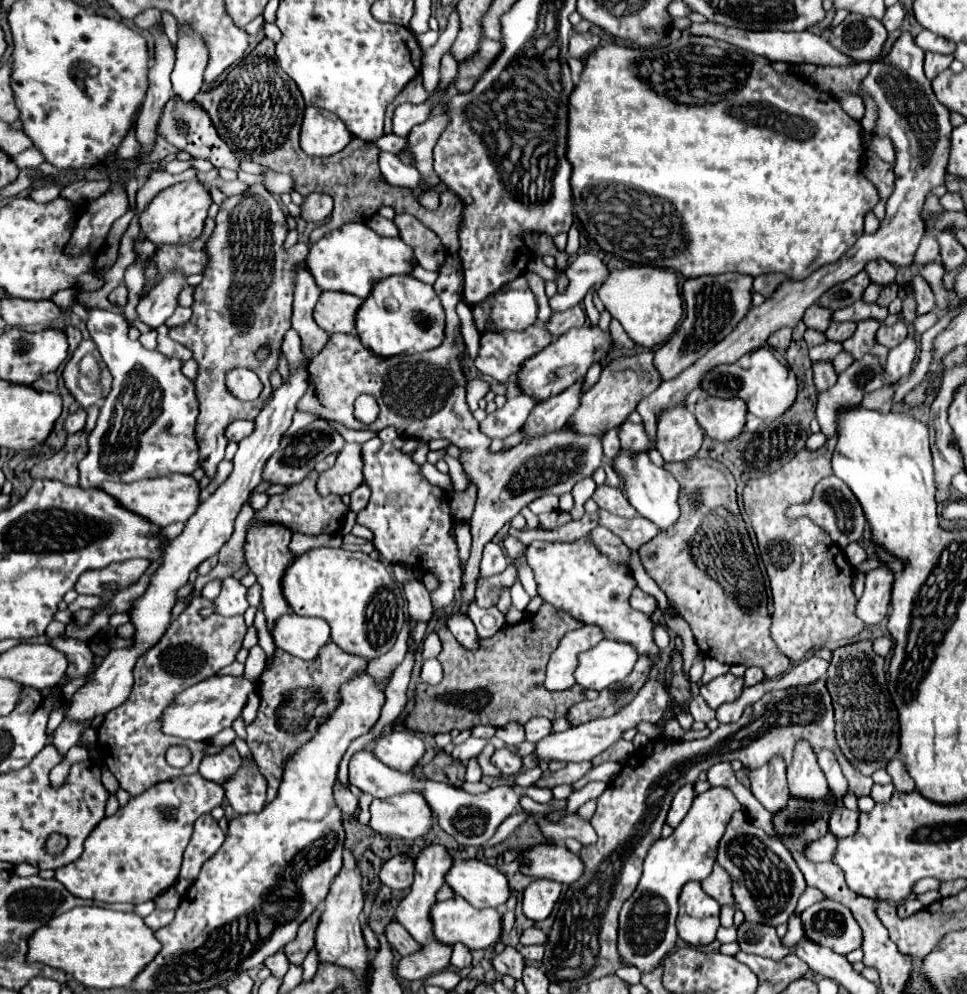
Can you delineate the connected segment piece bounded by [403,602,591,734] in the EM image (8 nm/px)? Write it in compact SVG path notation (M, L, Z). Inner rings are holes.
M543 602L535 614L519 624L503 626L495 636L479 640L479 648L475 652L461 646L461 660L459 642L447 628L441 628L437 632L443 644L439 660L443 662L445 678L439 686L419 684L415 688L413 712L403 722L413 730L437 734L451 732L455 728L473 728L477 724L489 724L495 728L501 728L507 722L525 724L533 716L545 716L549 720L565 718L569 708L585 698L591 698L591 692L579 686L563 692L551 692L543 688L543 680L551 652L555 652L559 640L575 628L581 628L579 620ZM455 692L459 692L459 696L455 696Z

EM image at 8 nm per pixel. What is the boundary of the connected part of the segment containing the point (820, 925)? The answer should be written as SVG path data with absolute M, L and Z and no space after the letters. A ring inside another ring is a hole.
M831 900L813 904L801 914L801 920L805 936L815 944L827 946L843 956L861 948L861 928L855 922L851 910L847 910L843 904Z

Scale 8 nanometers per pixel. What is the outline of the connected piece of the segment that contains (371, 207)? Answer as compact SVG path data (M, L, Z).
M263 38L247 56L249 58L245 58L245 64L259 68L241 68L241 64L233 66L219 86L201 90L197 102L207 110L219 136L235 152L235 156L273 168L275 172L289 174L293 178L293 188L303 196L309 192L323 192L335 200L331 220L311 232L311 244L323 238L325 232L341 228L347 222L365 222L381 206L391 206L397 212L411 212L441 238L443 246L449 252L459 252L457 230L463 214L463 202L459 200L459 196L445 198L443 206L439 206L435 212L427 212L417 202L417 198L403 196L403 188L391 186L389 182L381 180L381 172L377 166L379 148L359 138L355 138L339 154L327 156L327 160L309 158L299 146L299 128L305 112L305 102L297 84L275 62L273 42Z

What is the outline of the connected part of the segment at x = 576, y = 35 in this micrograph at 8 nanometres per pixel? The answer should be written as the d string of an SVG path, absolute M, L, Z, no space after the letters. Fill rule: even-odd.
M573 30L571 40L569 40L569 56L585 58L597 46L599 46L599 36L595 36L591 32L575 32Z

